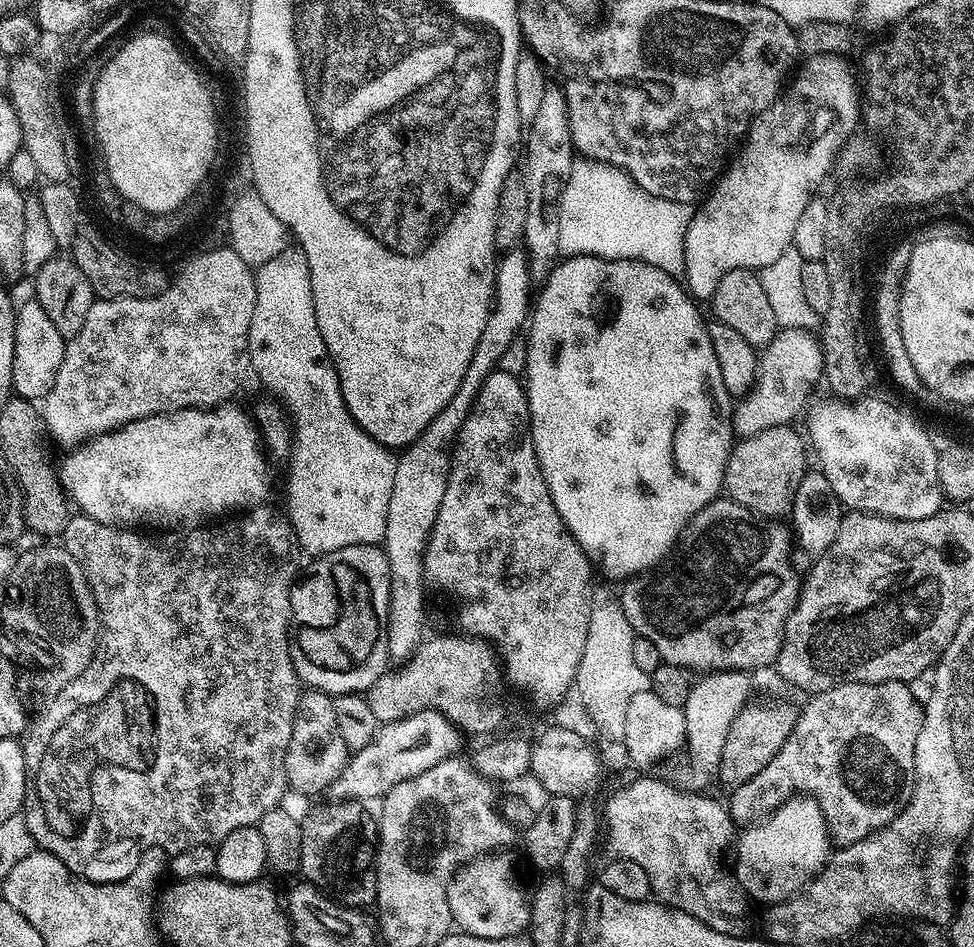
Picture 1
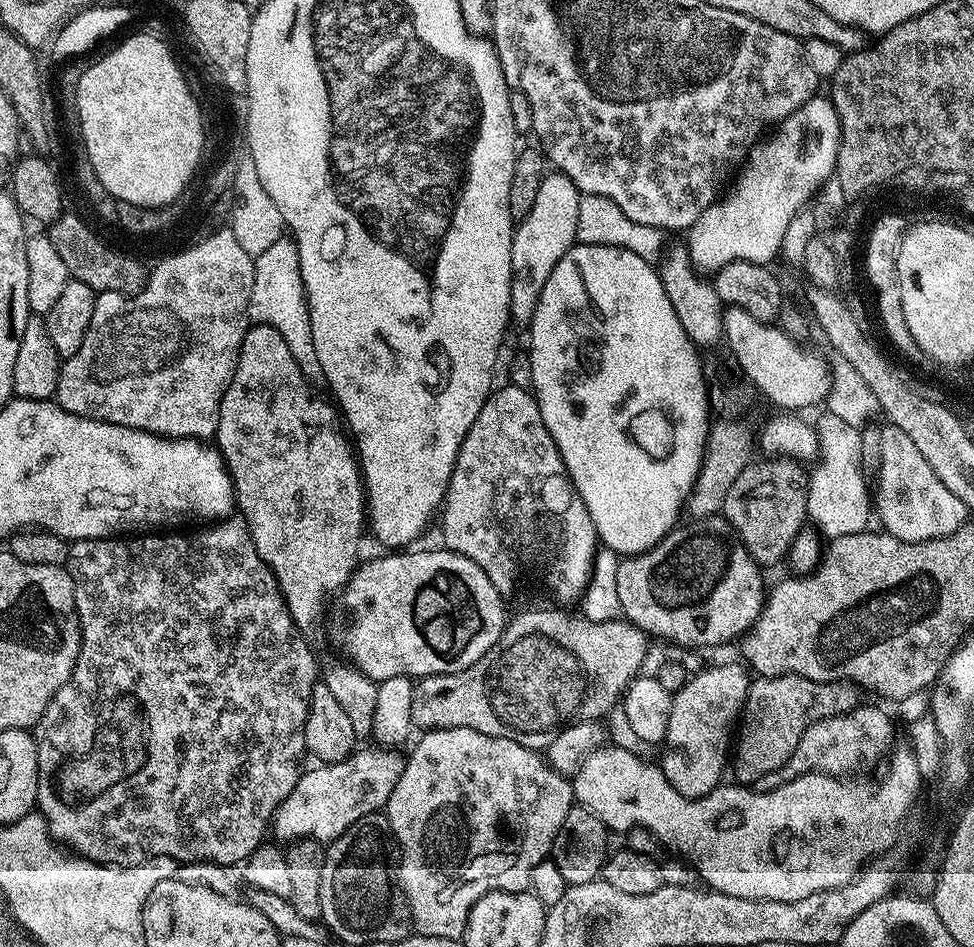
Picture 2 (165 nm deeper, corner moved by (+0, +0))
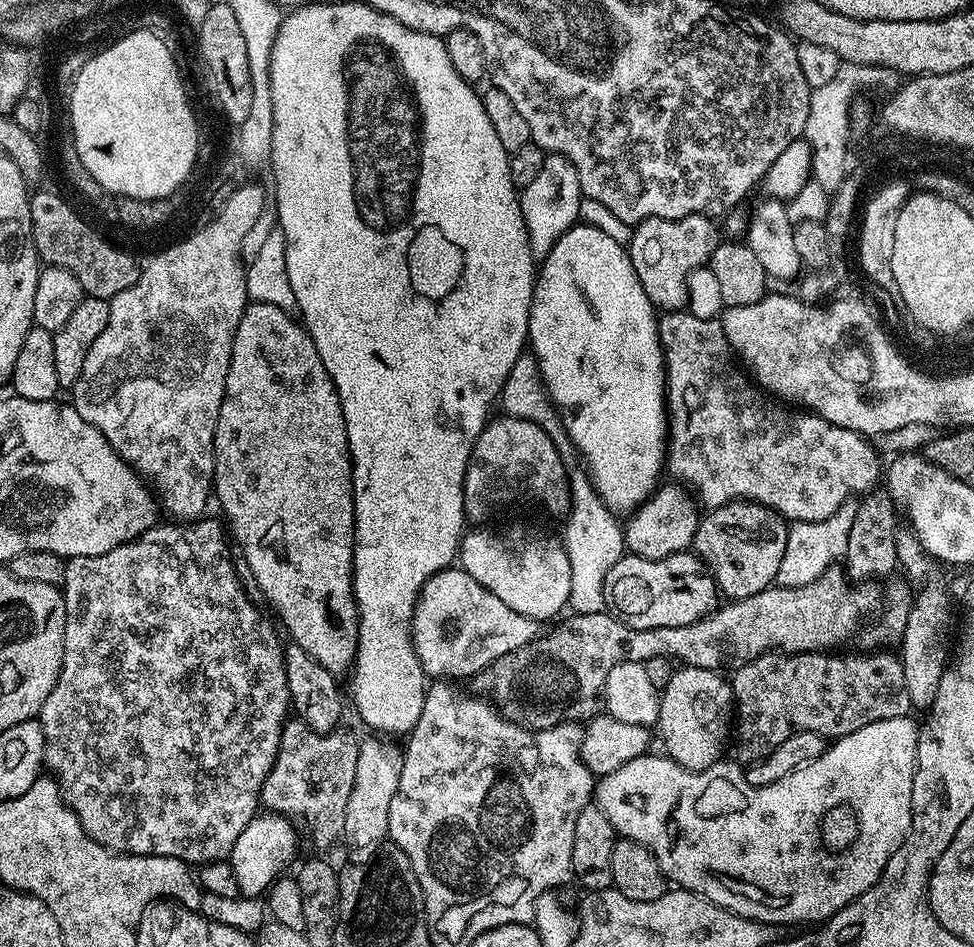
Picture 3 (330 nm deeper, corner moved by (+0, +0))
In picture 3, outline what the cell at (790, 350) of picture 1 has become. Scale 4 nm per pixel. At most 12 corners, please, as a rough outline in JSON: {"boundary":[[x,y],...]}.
{"boundary":[[672,482],[627,517],[624,547],[661,560],[692,548],[701,509]]}

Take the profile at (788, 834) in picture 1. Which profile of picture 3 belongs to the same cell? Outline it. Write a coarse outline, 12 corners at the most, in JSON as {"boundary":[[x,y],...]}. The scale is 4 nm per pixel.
{"boundary":[[911,715],[761,788],[645,754],[594,804],[675,887],[823,922],[912,829]]}

